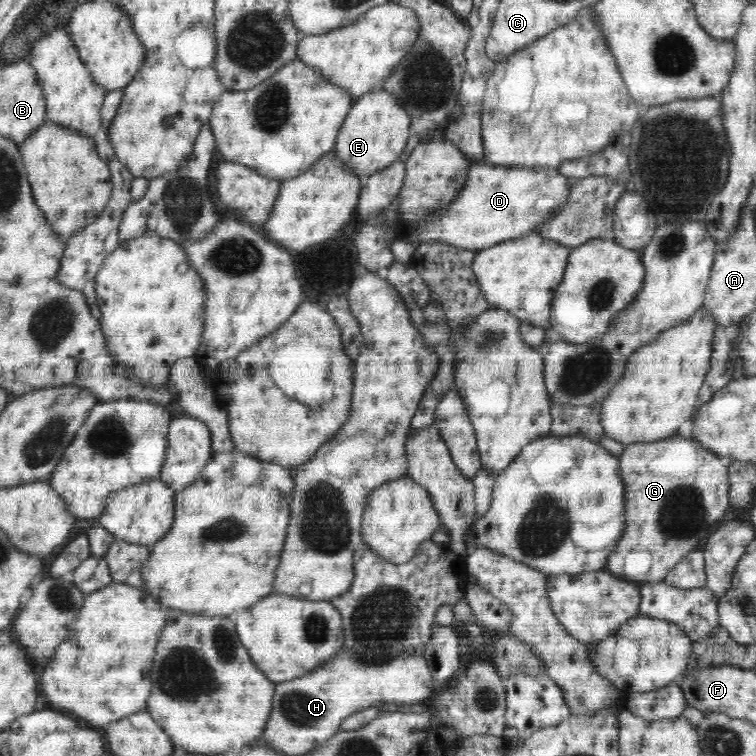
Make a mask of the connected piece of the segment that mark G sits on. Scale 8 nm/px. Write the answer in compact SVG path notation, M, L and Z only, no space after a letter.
M676 434L673 437L668 437L657 441L638 441L637 443L625 445L624 450L619 457L619 465L620 477L622 477L622 481L624 481L624 497L626 497L626 502L624 502L626 528L624 528L624 534L622 534L622 538L618 540L618 544L616 544L614 552L608 556L608 562L606 562L604 570L626 581L634 582L639 586L648 583L660 582L670 572L670 569L674 568L674 565L678 564L678 562L680 562L680 560L682 560L686 554L688 554L690 551L700 549L702 542L707 540L706 538L708 538L708 536L710 536L710 534L716 530L714 526L718 524L718 520L720 520L720 518L726 514L726 510L728 510L728 507L730 506L728 496L728 459L712 454L712 452L706 450L701 444L698 444L696 440L692 439L691 437L681 437L680 435Z

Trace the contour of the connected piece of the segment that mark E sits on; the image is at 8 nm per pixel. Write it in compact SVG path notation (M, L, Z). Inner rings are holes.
M386 89L358 97L338 132L334 144L337 160L364 180L388 168L390 164L402 160L409 151L407 141L410 136L410 120L406 109Z

